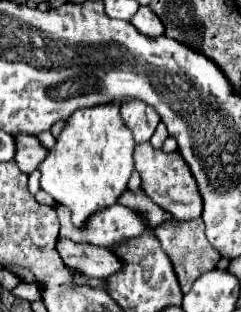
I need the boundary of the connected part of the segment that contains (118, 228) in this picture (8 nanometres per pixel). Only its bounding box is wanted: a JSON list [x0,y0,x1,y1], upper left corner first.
[58,204,146,248]

